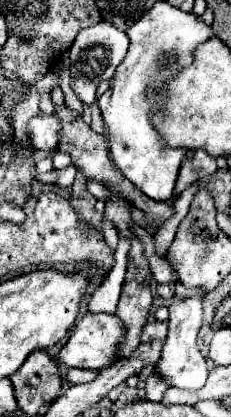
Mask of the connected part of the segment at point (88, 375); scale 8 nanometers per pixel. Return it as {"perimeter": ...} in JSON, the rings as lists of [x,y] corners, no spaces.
{"perimeter":[[[72,368],[68,370],[68,380],[72,384],[82,384],[82,382],[90,382],[96,378],[96,370],[78,370],[78,368]]]}

